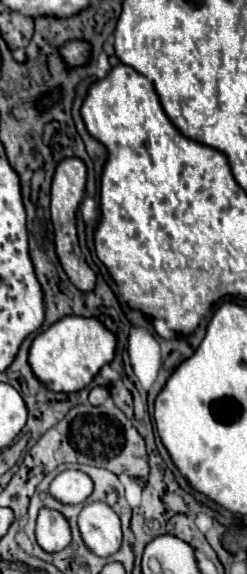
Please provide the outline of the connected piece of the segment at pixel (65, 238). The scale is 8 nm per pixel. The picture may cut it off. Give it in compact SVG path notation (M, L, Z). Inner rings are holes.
M67 158L55 170L53 186L51 186L51 220L53 220L53 226L55 226L55 248L57 248L57 256L61 260L63 270L67 272L69 280L81 292L93 290L95 288L95 280L97 280L95 270L85 262L85 256L83 256L83 252L79 248L77 226L75 226L75 216L77 216L79 204L83 202L83 196L85 196L85 180L87 180L87 168L85 168L83 160L81 158Z

